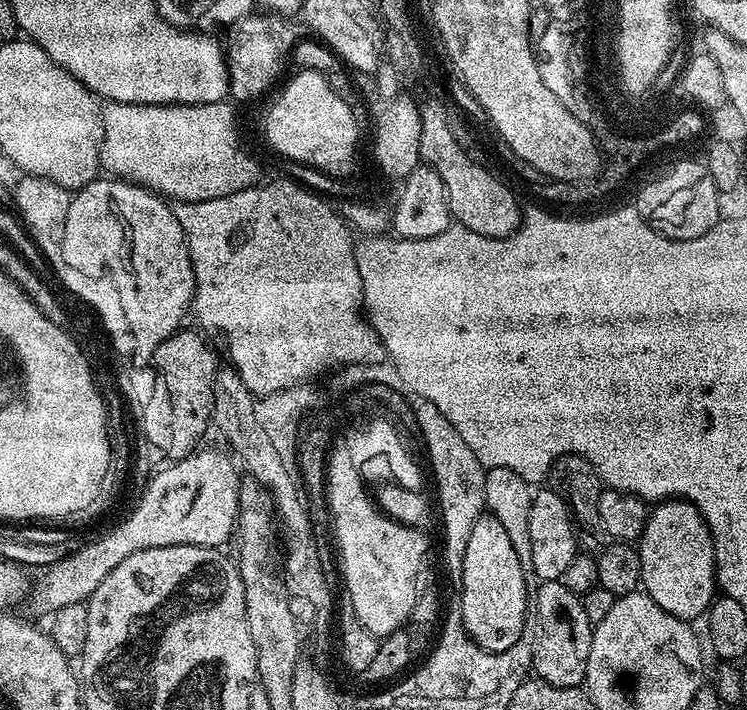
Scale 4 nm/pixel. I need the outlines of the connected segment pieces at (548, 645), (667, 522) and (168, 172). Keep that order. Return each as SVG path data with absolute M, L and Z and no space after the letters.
M545 580L534 593L534 611L538 614L536 623L536 645L532 655L532 666L535 675L550 686L559 688L578 688L585 683L586 662L590 658L593 624L586 618L583 599L572 593L561 581Z
M689 500L659 501L649 511L638 539L638 551L643 591L654 598L662 610L689 622L708 612L718 592L716 555L710 530L700 511Z
M227 99L213 104L127 104L105 100L100 104L100 167L109 177L125 180L155 192L161 198L182 204L206 202L259 185L262 180L260 168L240 141L236 112L231 107L236 109Z

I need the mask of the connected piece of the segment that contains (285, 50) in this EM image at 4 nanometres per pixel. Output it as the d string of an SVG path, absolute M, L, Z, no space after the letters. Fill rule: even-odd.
M251 12L227 29L224 53L228 70L229 95L235 102L250 102L268 91L289 63L292 49L305 35L305 27L280 14Z

